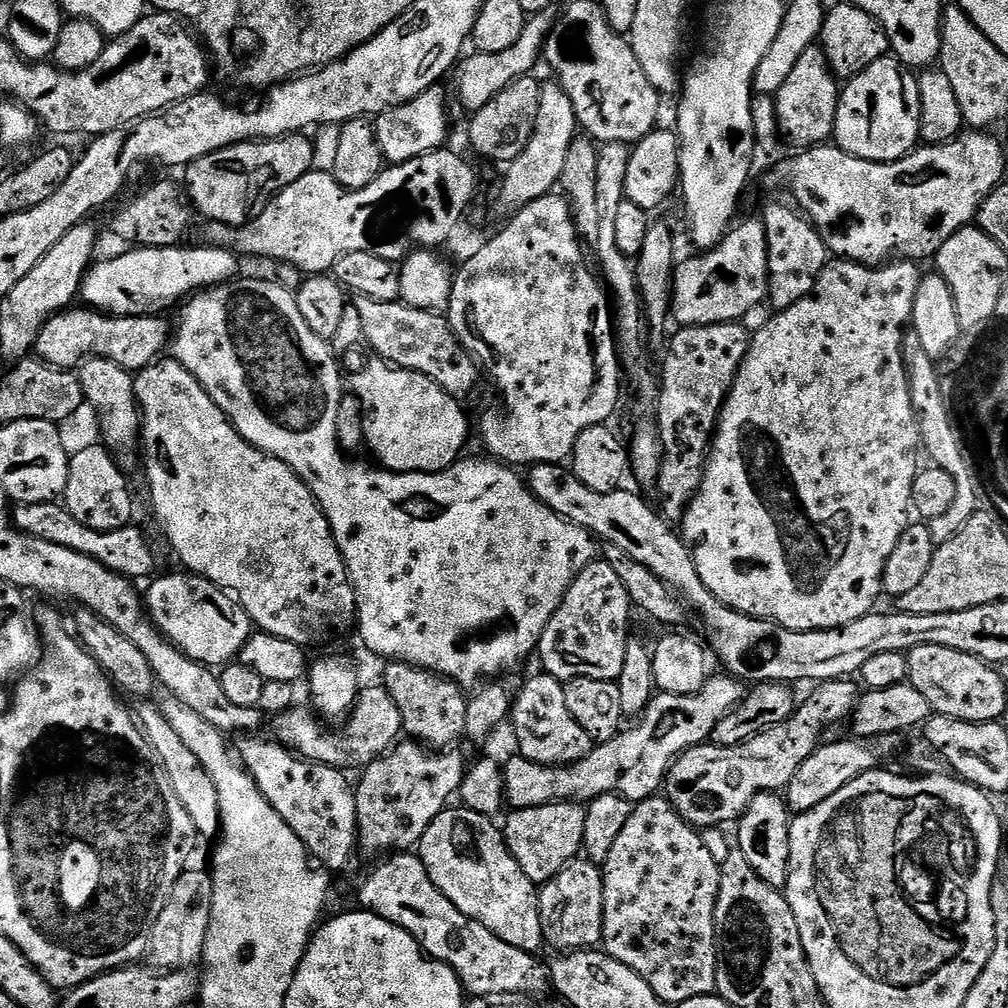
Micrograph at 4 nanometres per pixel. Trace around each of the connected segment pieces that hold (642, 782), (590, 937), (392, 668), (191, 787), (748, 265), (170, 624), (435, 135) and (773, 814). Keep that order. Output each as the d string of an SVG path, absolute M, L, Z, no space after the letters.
M727 674L709 675L707 682L693 696L675 696L660 692L652 697L644 715L639 717L633 728L625 727L610 742L598 744L592 751L587 752L582 759L574 764L562 764L553 766L539 764L528 760L525 756L513 754L502 764L504 774L504 798L507 807L512 810L526 808L541 808L547 804L563 804L565 802L587 802L594 798L602 798L606 794L614 794L632 801L633 805L641 804L643 800L653 799L663 789L664 779L668 776L670 766L686 750L694 746L711 741L712 731L726 714L731 712L742 699L741 681L735 676Z
M587 858L569 862L550 883L539 889L540 921L545 945L560 948L556 950L592 950L602 941L602 918L604 917L604 878L601 869Z
M388 662L383 665L384 668L384 680L382 680L382 687L388 691L390 698L394 698L394 706L398 706L398 714L402 714L402 732L409 741L415 742L429 750L448 750L456 744L461 742L462 737L465 735L466 730L466 714L469 697L464 696L465 689L461 685L456 684L453 680L448 679L446 676L439 676L436 672L428 672L424 668L415 668L412 664L401 664L399 662Z
M152 702L141 703L144 705L140 708L140 716L138 712L138 723L146 733L148 744L156 753L156 759L166 770L166 778L170 778L170 786L174 786L174 794L178 794L178 802L186 806L186 814L190 814L190 822L194 822L197 833L201 837L219 837L221 830L218 790L214 790L214 782L210 774L206 774L202 762L198 762L198 758L194 758L194 753L186 747L182 738L178 738L178 734L171 728L170 722L166 722L159 707L155 703L148 703Z
M760 218L742 220L716 247L689 260L681 259L675 265L670 312L674 320L676 316L677 325L689 328L731 320L740 322L746 310L765 303L768 295L768 247L764 221Z
M179 571L172 572L169 576L157 575L151 581L153 584L149 586L148 592L146 588L146 611L149 620L164 635L164 639L185 652L190 659L197 660L200 664L206 664L213 670L233 663L246 646L248 639L254 635L252 619L248 617L246 610L235 596L225 592L214 582L202 578L194 572Z
M443 87L428 88L418 98L375 117L376 137L389 165L405 164L419 156L439 152L448 140L448 100Z
M759 792L735 825L735 828L737 827L736 836L734 832L735 843L746 858L746 862L750 862L754 874L758 874L762 882L781 890L787 889L788 886L791 825L790 809L785 797L775 792Z

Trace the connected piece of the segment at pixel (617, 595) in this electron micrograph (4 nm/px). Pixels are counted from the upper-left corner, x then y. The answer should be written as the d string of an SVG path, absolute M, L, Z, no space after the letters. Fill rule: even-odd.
M603 558L591 560L566 590L562 606L554 610L542 634L538 657L544 663L543 671L561 682L574 678L616 680L622 674L622 662L626 658L632 612L632 599L626 594L618 573Z

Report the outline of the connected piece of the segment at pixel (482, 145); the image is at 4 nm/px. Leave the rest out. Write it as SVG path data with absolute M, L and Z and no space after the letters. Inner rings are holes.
M529 74L518 78L502 94L498 94L486 106L482 106L477 112L471 113L468 124L468 140L472 148L480 156L488 160L497 160L500 166L512 163L522 150L530 142L530 134L534 134L534 118L538 118L538 98L540 97L539 79Z

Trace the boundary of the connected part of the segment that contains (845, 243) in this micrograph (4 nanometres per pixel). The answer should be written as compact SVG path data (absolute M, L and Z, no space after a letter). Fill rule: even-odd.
M984 130L965 131L948 144L917 147L889 164L854 158L854 154L846 154L828 142L795 154L796 160L784 160L777 166L777 182L792 191L791 199L818 229L833 257L869 266L897 260L921 262L927 256L935 257L946 238L975 221L982 202L1005 179L1004 148Z

